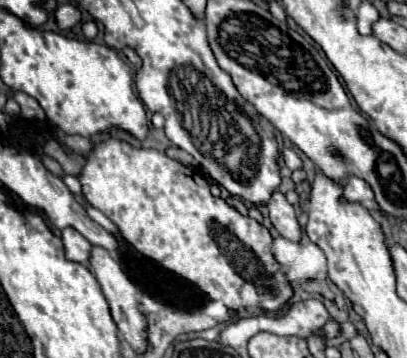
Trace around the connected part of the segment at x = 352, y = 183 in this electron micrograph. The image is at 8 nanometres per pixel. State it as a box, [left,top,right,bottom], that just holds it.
[341,176,379,211]

